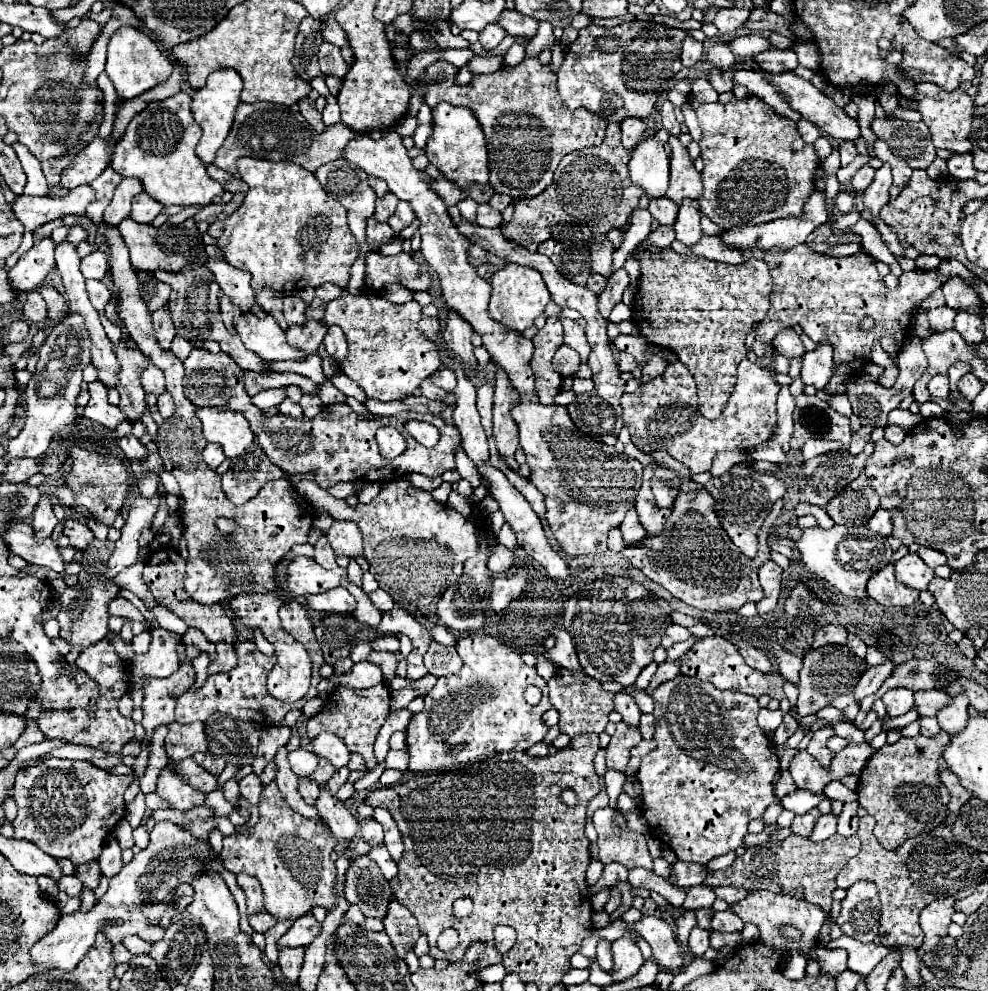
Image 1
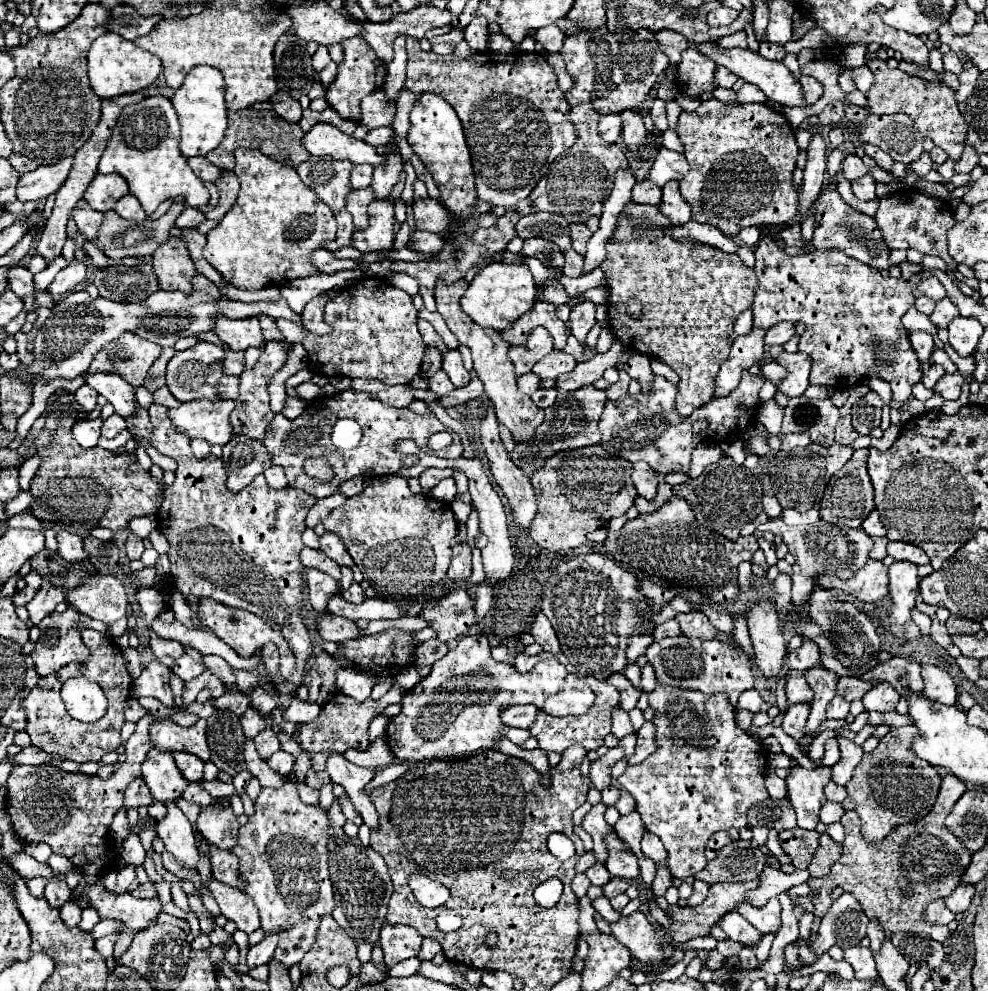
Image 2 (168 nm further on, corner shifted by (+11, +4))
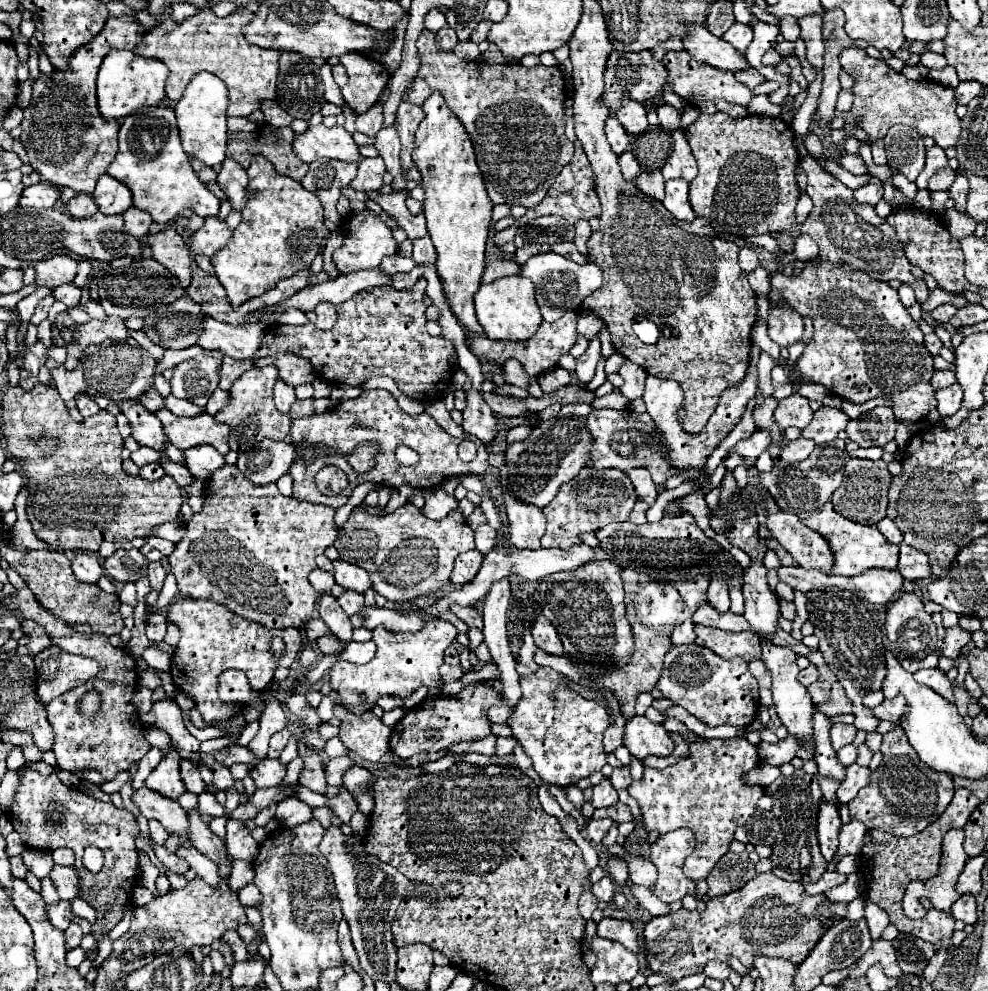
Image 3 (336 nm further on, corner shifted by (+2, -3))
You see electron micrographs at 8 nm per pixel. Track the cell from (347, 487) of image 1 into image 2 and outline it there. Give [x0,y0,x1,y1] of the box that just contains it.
[340,477,366,497]

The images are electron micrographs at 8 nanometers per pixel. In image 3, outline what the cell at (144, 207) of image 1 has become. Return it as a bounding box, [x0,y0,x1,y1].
[123,208,153,240]

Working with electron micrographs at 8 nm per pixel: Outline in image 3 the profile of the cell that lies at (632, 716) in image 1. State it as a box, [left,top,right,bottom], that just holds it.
[623,716,675,758]

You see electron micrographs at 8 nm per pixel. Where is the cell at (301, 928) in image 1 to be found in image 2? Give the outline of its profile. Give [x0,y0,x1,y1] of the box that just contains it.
[248,935,280,967]

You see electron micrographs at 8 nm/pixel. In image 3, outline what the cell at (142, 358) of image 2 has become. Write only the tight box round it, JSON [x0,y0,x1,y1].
[51,338,155,404]

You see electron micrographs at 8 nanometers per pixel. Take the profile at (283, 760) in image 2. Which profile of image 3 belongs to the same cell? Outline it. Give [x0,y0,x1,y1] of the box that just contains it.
[249,760,285,788]

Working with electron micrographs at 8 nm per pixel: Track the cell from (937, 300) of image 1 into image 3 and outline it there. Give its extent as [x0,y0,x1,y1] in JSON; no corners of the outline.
[931,304,957,322]

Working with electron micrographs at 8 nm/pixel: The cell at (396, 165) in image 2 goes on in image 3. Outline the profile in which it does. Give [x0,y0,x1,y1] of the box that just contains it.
[395,96,425,172]

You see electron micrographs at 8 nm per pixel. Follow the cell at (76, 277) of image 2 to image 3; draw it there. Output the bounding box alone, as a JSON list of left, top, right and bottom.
[53,284,81,308]

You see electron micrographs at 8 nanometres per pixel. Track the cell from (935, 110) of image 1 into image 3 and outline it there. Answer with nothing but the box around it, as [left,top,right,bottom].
[839,46,961,148]

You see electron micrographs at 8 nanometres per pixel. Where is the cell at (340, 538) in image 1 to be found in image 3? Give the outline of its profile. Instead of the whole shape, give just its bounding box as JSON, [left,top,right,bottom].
[333,560,371,594]

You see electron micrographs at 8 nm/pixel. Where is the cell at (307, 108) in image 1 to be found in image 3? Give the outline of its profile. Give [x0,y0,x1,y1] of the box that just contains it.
[261,100,291,126]

